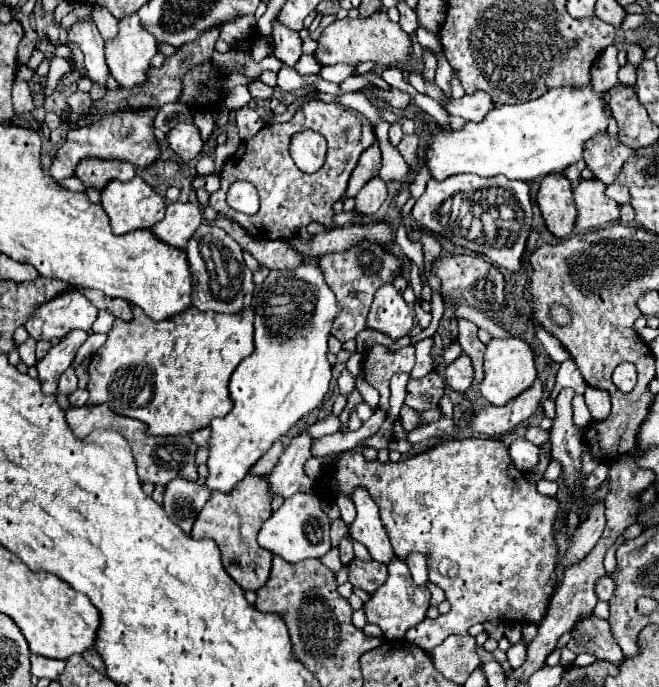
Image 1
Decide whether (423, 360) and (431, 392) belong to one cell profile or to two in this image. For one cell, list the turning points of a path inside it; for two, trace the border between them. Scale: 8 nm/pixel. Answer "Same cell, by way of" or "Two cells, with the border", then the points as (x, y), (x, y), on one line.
Two cells, with the border (411, 378), (419, 379), (425, 377), (428, 373), (431, 372)

